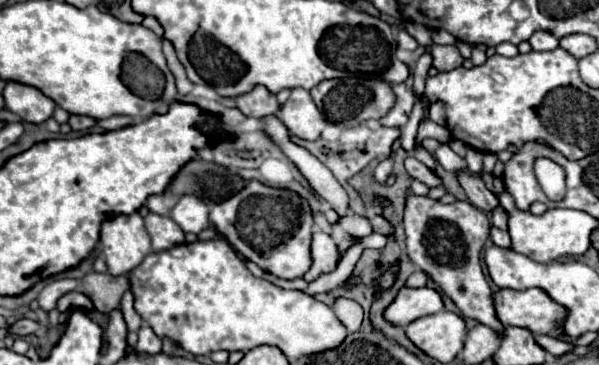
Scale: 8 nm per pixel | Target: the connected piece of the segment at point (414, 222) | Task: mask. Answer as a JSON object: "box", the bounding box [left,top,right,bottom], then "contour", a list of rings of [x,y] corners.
{"box":[403,191,503,331],"contour":[[[407,191],[403,225],[407,235],[407,255],[411,261],[439,285],[439,289],[457,305],[465,317],[477,319],[495,331],[503,331],[501,321],[495,317],[493,293],[479,261],[479,253],[489,237],[491,227],[487,213],[467,201],[445,205],[437,199],[419,197]]]}

